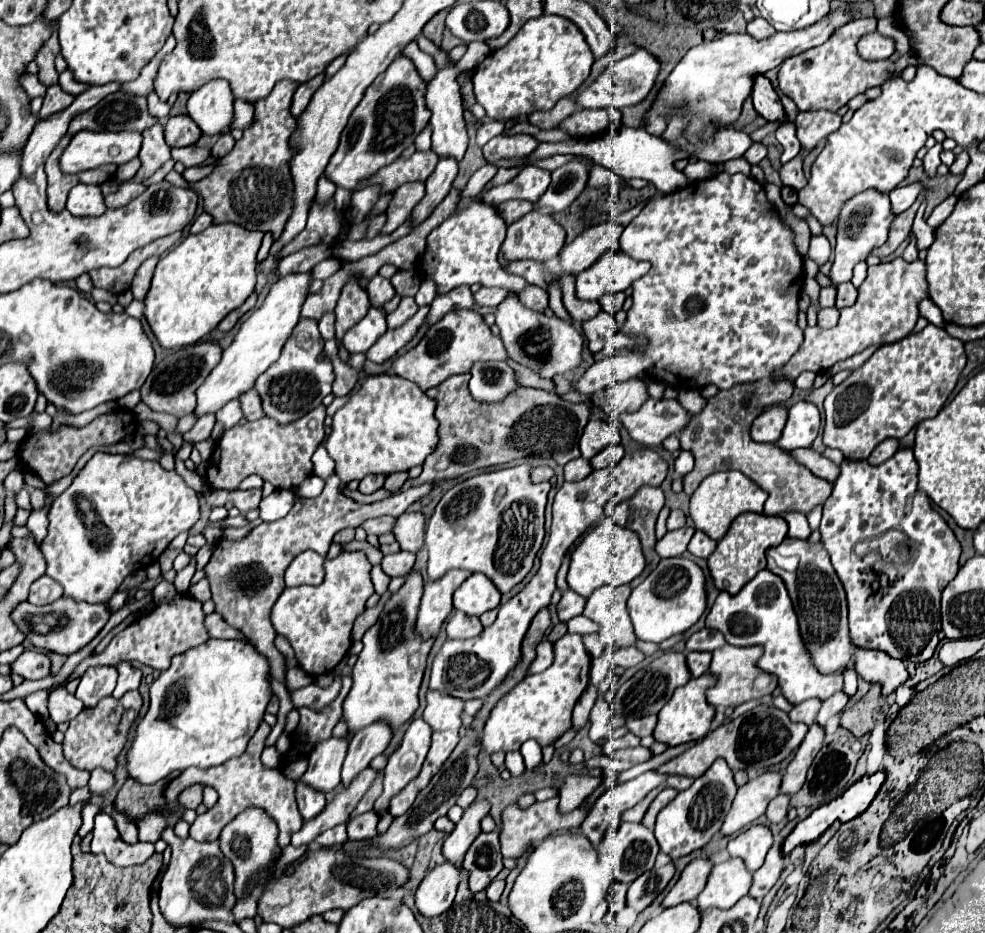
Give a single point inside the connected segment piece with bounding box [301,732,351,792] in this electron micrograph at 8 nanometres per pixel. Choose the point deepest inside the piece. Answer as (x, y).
(324, 773)

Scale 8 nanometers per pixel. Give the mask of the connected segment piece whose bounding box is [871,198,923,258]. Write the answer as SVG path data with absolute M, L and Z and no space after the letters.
M919 198L911 208L907 208L901 216L897 216L895 220L893 220L893 224L891 224L891 228L889 228L889 236L887 236L887 242L883 244L883 246L877 246L877 248L873 248L873 256L877 256L877 258L885 258L885 256L889 256L889 254L893 254L895 250L897 250L897 246L911 234L911 226L913 226L913 218L915 218L915 212L917 212L917 208L919 208L919 204L921 204L921 200L923 198Z

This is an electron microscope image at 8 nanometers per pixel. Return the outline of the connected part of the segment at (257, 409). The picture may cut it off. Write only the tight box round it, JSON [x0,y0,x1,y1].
[241,390,265,420]

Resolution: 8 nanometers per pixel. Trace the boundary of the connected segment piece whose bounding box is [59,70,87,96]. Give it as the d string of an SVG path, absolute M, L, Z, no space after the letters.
M65 70L61 76L59 76L59 86L67 92L67 94L71 94L71 96L79 96L81 92L85 92L85 84L77 84L75 80L73 80L73 76L69 76L69 70Z

